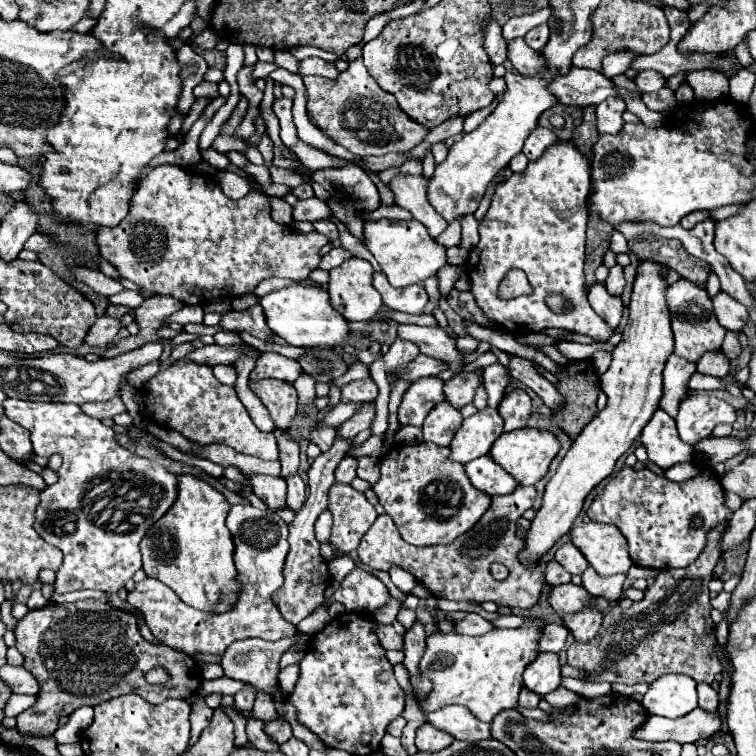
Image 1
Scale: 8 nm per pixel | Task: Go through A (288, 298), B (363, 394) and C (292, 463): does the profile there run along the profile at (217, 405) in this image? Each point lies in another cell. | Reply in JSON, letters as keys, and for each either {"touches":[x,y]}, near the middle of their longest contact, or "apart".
{"A":"apart","B":"apart","C":{"touches":[277,444]}}

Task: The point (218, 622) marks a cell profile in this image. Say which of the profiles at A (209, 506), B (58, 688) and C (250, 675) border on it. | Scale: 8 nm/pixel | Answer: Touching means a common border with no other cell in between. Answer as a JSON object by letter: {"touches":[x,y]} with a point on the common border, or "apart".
{"A":{"touches":[235,576]},"B":{"touches":[175,649]},"C":{"touches":[257,638]}}

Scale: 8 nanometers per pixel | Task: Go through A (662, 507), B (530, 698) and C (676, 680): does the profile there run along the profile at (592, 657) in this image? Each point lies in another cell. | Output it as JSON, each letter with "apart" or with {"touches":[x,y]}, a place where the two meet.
{"A":{"touches":[698,556]},"B":"apart","C":{"touches":[676,673]}}

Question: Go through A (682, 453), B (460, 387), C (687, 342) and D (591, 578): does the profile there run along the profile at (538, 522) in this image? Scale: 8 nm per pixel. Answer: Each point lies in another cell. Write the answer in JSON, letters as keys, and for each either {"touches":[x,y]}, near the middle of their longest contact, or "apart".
{"A":{"touches":[646,424]},"B":"apart","C":{"touches":[669,318]},"D":"apart"}

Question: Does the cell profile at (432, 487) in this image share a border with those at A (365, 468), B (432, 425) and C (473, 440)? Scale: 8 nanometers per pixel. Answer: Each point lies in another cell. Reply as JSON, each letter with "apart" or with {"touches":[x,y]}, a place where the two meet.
{"A":{"touches":[379,472]},"B":{"touches":[435,443]},"C":{"touches":[453,459]}}

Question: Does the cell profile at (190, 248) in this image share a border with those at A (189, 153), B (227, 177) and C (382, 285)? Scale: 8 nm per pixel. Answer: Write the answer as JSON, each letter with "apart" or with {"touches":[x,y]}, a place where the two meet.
{"A":{"touches":[164,163]},"B":{"touches":[227,195]},"C":"apart"}

